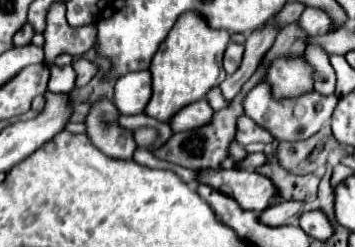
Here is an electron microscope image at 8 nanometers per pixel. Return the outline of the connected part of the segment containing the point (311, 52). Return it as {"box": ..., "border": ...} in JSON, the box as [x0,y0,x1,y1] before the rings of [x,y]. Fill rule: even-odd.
{"box":[304,45,336,95],"border":[[[310,45],[306,47],[304,57],[312,65],[312,71],[314,71],[314,89],[320,91],[322,95],[332,95],[336,87],[336,77],[328,61],[328,55],[318,45]]]}

